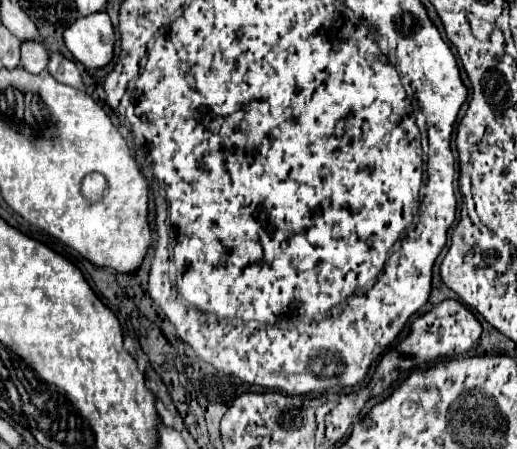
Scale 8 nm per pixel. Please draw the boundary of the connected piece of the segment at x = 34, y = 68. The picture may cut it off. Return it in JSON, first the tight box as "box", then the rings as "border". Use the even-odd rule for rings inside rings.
{"box":[22,42,48,74],"border":[[[22,42],[22,66],[30,74],[42,74],[46,72],[48,62],[48,50],[42,44],[36,42]]]}

